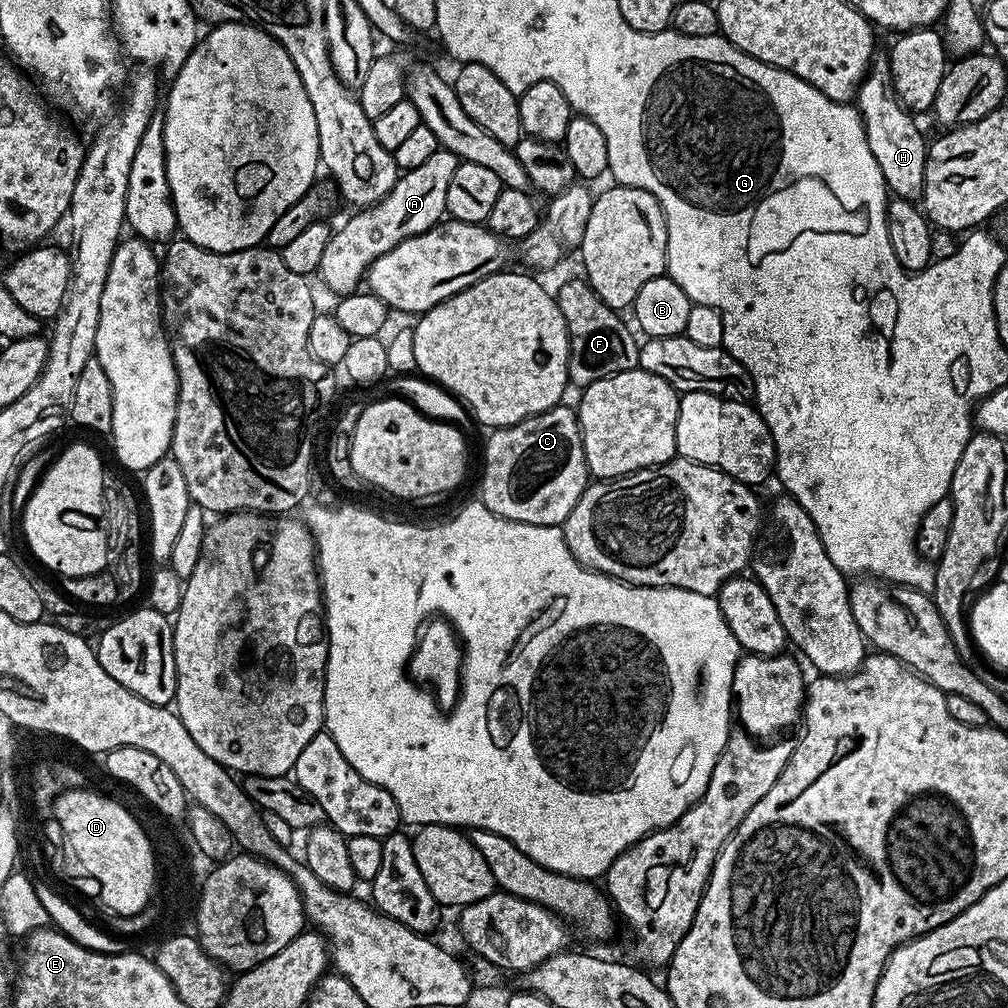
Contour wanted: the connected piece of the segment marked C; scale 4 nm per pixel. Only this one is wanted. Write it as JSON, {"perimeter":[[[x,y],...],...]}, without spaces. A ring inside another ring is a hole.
{"perimeter":[[[557,406],[514,426],[495,429],[484,444],[479,503],[507,520],[563,525],[590,483],[580,423],[571,407]]]}

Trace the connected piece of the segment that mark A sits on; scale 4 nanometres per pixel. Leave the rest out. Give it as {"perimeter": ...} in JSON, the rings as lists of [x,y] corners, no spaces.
{"perimeter":[[[435,152],[428,161],[422,162],[422,166],[409,168],[397,175],[386,198],[368,208],[353,211],[353,216],[341,228],[337,227],[330,242],[326,242],[326,250],[322,253],[318,269],[321,282],[335,294],[351,294],[361,287],[368,275],[368,267],[382,258],[382,254],[394,250],[398,242],[417,236],[441,223],[448,211],[446,189],[450,186],[450,178],[457,163],[453,152]]]}

